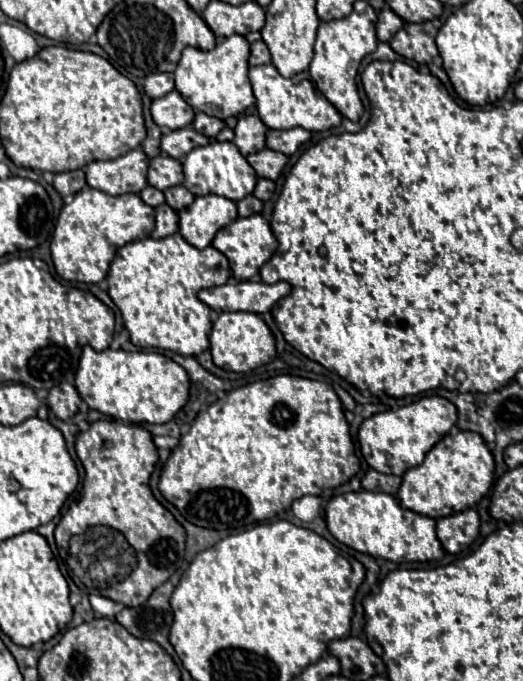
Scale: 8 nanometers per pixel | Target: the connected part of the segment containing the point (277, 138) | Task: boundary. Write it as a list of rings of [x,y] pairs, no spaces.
[[[292,128],[292,130],[268,130],[266,134],[266,146],[270,150],[278,150],[282,154],[294,154],[304,142],[310,140],[308,130]]]

